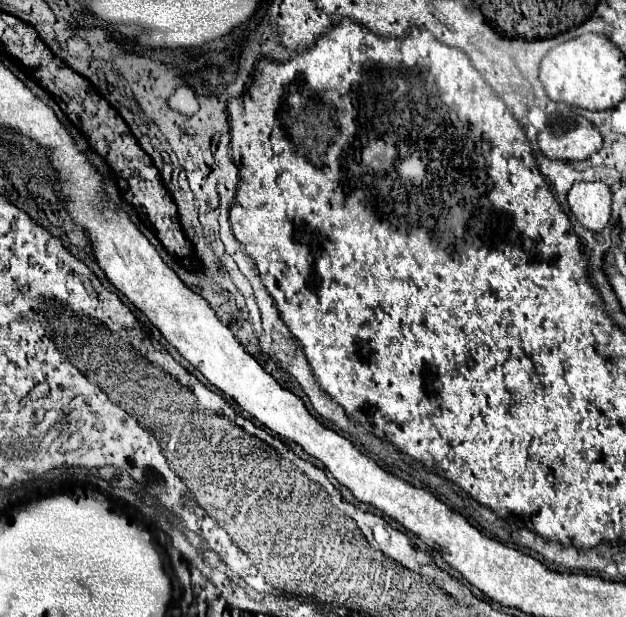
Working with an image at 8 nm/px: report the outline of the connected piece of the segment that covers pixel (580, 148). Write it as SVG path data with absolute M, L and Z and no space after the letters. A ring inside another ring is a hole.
M578 112L550 114L546 130L538 136L540 150L552 160L586 160L602 148L598 128Z

